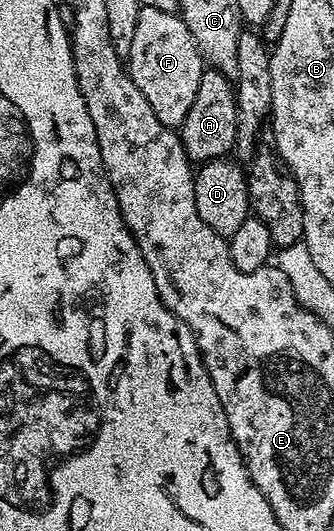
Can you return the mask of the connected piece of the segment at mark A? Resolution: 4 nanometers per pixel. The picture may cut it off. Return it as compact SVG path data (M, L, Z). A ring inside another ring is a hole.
M204 69L201 74L199 91L187 118L179 129L184 150L192 163L202 164L209 160L226 157L235 147L237 141L237 98L234 83L230 77L217 69Z

